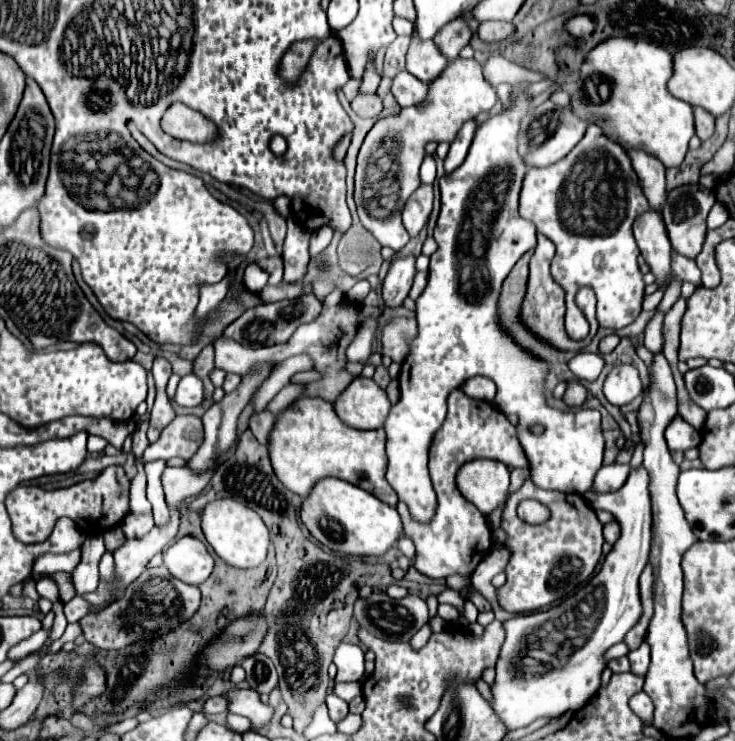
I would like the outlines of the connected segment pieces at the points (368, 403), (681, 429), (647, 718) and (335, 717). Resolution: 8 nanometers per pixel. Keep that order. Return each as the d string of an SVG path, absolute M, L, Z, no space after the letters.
M357 376L333 402L337 416L351 428L377 430L383 428L391 410L389 398L373 378Z
M675 416L671 424L665 428L665 440L671 450L689 450L695 448L701 440L701 432L695 430L689 422L685 422L681 416Z
M637 692L631 700L631 710L643 720L643 724L649 724L653 720L653 702L645 692Z
M335 694L327 696L327 708L329 708L329 716L331 716L333 722L339 722L339 720L343 720L349 714L347 702L341 700L341 698L337 698Z

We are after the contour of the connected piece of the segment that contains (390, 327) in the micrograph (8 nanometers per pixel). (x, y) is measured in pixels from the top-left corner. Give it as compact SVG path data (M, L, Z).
M397 318L391 320L383 328L383 338L381 338L381 352L383 356L389 356L393 362L401 364L405 356L409 354L409 342L417 336L416 318Z

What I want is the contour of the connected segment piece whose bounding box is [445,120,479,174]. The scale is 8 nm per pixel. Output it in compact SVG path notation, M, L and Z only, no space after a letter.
M467 120L463 124L463 128L459 130L457 138L451 142L451 148L449 148L449 154L445 158L445 172L453 172L455 168L459 168L467 156L467 150L473 142L473 136L475 136L475 130L477 130L477 120Z

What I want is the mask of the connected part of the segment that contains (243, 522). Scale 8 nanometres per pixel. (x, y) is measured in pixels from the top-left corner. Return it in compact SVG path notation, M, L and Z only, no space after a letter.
M219 498L209 502L201 514L201 528L203 528L205 540L213 546L217 556L221 556L231 566L253 568L253 566L259 566L267 556L269 530L265 522L251 508L247 508L245 504L233 498Z

